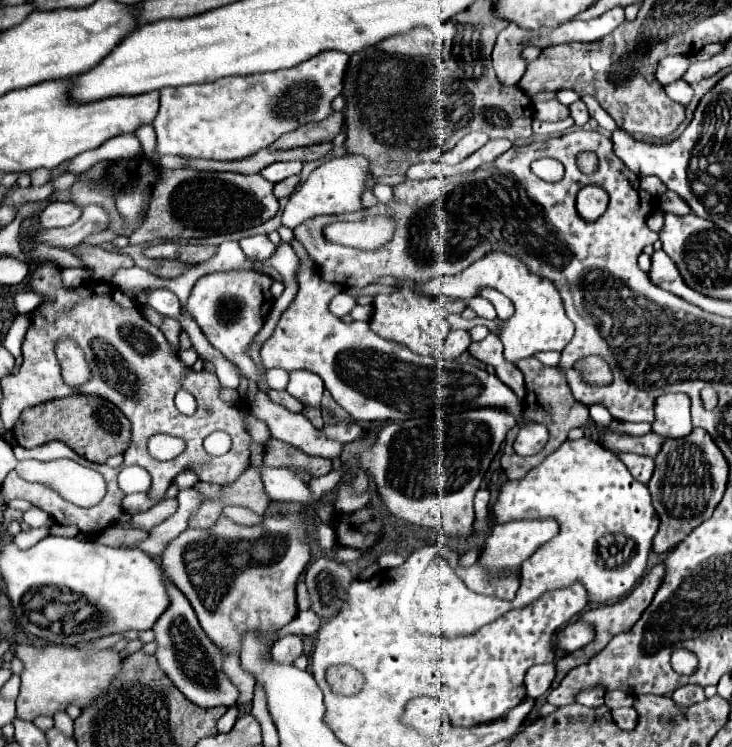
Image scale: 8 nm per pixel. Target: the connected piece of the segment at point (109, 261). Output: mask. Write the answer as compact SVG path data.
M76 246L70 248L74 256L78 256L84 264L88 264L94 272L92 278L98 282L110 282L114 270L118 268L130 268L134 266L134 260L128 254L118 254L118 252L106 252L98 246Z

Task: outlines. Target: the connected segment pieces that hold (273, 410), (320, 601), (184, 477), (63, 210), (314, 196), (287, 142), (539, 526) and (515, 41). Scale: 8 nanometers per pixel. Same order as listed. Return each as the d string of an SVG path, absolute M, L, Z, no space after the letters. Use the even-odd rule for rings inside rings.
M258 392L254 404L250 406L252 414L264 420L270 428L270 434L292 446L300 446L306 454L318 454L322 458L340 458L344 444L330 440L322 430L314 428L302 414L292 414L286 408L274 404L266 394Z
M316 558L306 570L306 586L312 598L312 610L320 618L332 618L344 608L350 582L350 570L344 564L332 558Z
M187 469L181 472L174 482L176 482L179 490L181 490L182 488L192 488L198 482L198 478L193 469Z
M50 202L40 212L42 228L66 228L74 224L82 214L82 208L74 202Z
M342 156L342 158L332 158L318 166L310 176L298 184L298 188L292 192L288 198L284 212L282 212L282 224L288 228L296 228L304 220L318 216L318 214L344 214L344 212L354 212L360 210L360 196L364 192L364 182L368 176L368 160L362 156Z
M334 112L330 118L318 122L318 124L304 124L302 128L296 128L294 132L288 132L286 136L280 136L272 148L274 150L286 150L286 148L298 148L298 146L312 146L320 142L332 142L336 134L340 134L344 124L342 112Z
M552 518L546 520L517 520L504 524L497 524L490 536L486 538L480 556L478 556L478 564L482 564L486 568L488 574L498 572L498 576L506 576L506 572L518 574L522 562L544 542L548 542L552 536L558 534L558 524Z
M508 24L496 40L494 52L492 52L492 62L494 62L494 70L498 74L498 80L502 84L518 84L518 80L522 78L527 64L520 58L520 50L522 50L522 40L528 40L532 36L538 36L542 32L526 32L514 24Z

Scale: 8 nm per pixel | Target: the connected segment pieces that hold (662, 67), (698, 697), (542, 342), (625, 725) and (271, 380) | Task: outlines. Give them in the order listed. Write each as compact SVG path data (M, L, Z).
M666 56L658 62L656 78L660 84L676 82L676 80L680 80L680 76L686 72L688 66L690 66L690 62L686 60L686 56Z
M698 684L682 686L672 694L672 698L676 700L678 706L690 706L694 702L702 702L704 700L704 688L698 688Z
M490 252L482 260L474 262L470 268L460 272L458 276L444 276L430 280L422 286L432 296L448 296L448 298L460 298L460 294L476 294L480 286L492 286L500 290L504 296L508 296L516 308L514 316L506 320L500 328L500 340L504 346L504 357L511 363L533 356L544 350L562 350L574 336L574 324L564 314L562 298L556 292L554 284L546 278L540 278L514 256L504 252Z
M618 708L614 710L614 722L622 730L634 730L638 726L638 714L634 708Z
M278 368L269 369L266 372L266 380L270 389L285 390L289 381L289 373Z

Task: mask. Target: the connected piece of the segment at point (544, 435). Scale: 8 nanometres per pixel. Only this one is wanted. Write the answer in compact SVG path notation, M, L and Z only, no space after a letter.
M522 424L518 440L516 440L516 452L522 456L530 456L530 454L538 454L548 440L548 432L546 428L542 428L542 424Z

